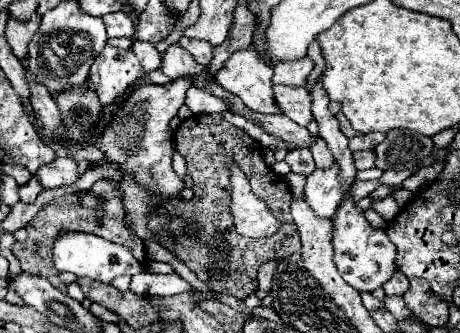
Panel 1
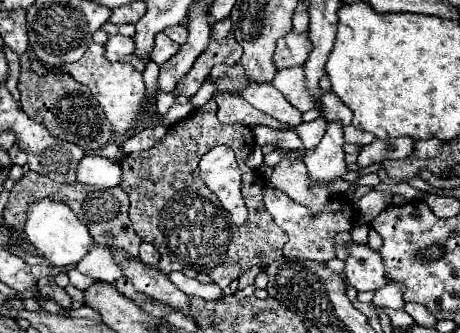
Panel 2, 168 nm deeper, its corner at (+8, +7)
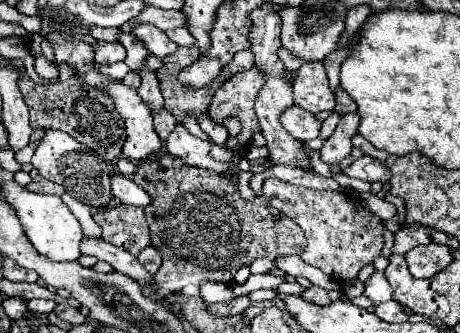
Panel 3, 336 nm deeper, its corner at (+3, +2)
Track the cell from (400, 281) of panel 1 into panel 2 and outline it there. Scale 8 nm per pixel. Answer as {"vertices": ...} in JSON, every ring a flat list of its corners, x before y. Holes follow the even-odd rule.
{"vertices":[[388,281,384,289,378,289,374,295,374,305,376,307,392,307,392,309,402,309,404,307,404,285,400,285,398,281]]}

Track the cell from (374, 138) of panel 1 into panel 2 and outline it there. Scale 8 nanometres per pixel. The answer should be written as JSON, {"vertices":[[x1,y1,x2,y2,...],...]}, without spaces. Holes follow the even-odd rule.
{"vertices":[[348,125,348,127,344,127,344,141,346,143,356,143,356,145,368,145,368,143,372,143,376,137,372,135,372,133,364,133,364,131,360,131,360,129,356,129,354,125]]}

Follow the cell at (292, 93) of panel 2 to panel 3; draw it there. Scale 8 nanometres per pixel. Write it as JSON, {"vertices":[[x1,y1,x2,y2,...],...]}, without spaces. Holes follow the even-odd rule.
{"vertices":[[307,62,297,70,293,82,293,100,303,110,313,114,335,108,335,92,329,88,329,80,323,62]]}

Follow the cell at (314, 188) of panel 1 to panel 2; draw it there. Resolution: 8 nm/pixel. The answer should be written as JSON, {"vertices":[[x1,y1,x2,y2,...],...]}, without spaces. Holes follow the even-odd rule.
{"vertices":[[328,123,326,135,318,143,318,147,312,151,306,151,304,155,304,165,312,181,330,183,334,179,342,179,348,173,342,145,344,145,342,125]]}

